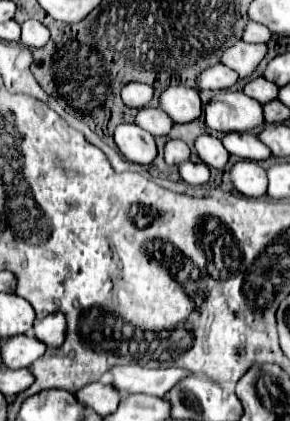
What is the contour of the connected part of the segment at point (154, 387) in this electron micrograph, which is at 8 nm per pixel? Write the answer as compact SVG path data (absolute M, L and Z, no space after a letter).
M115 366L111 370L113 384L121 394L149 394L163 398L177 382L193 376L185 368L143 368L143 366Z

